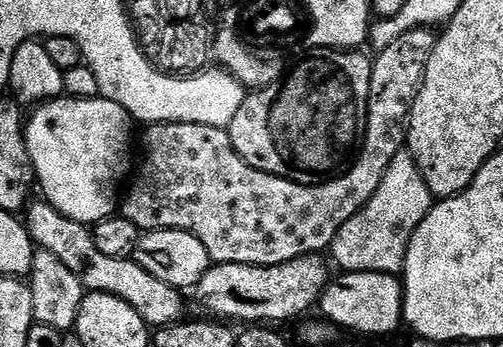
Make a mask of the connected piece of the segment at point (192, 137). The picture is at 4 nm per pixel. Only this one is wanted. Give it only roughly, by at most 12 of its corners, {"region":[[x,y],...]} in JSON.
{"region":[[433,28],[377,50],[366,138],[313,187],[226,129],[152,125],[120,201],[211,262],[329,250],[403,152]]}

